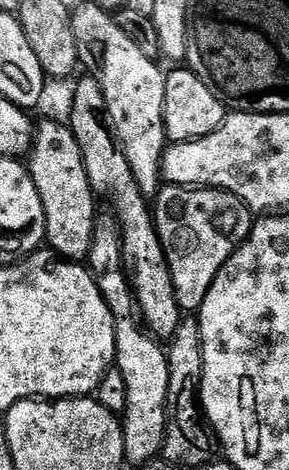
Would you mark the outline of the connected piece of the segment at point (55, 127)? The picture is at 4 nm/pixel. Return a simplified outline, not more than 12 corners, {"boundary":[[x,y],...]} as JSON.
{"boundary":[[35,127],[27,166],[47,243],[65,259],[92,249],[99,214],[73,128]]}

